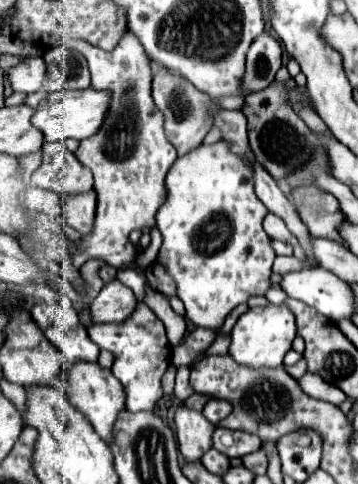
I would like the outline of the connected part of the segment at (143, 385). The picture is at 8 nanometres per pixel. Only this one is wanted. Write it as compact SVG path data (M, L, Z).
M138 303L136 313L132 313L132 319L126 319L126 323L94 323L88 327L88 335L100 349L114 353L116 361L112 373L124 387L126 409L152 411L162 397L160 379L170 363L170 343L166 339L164 323L144 303Z

